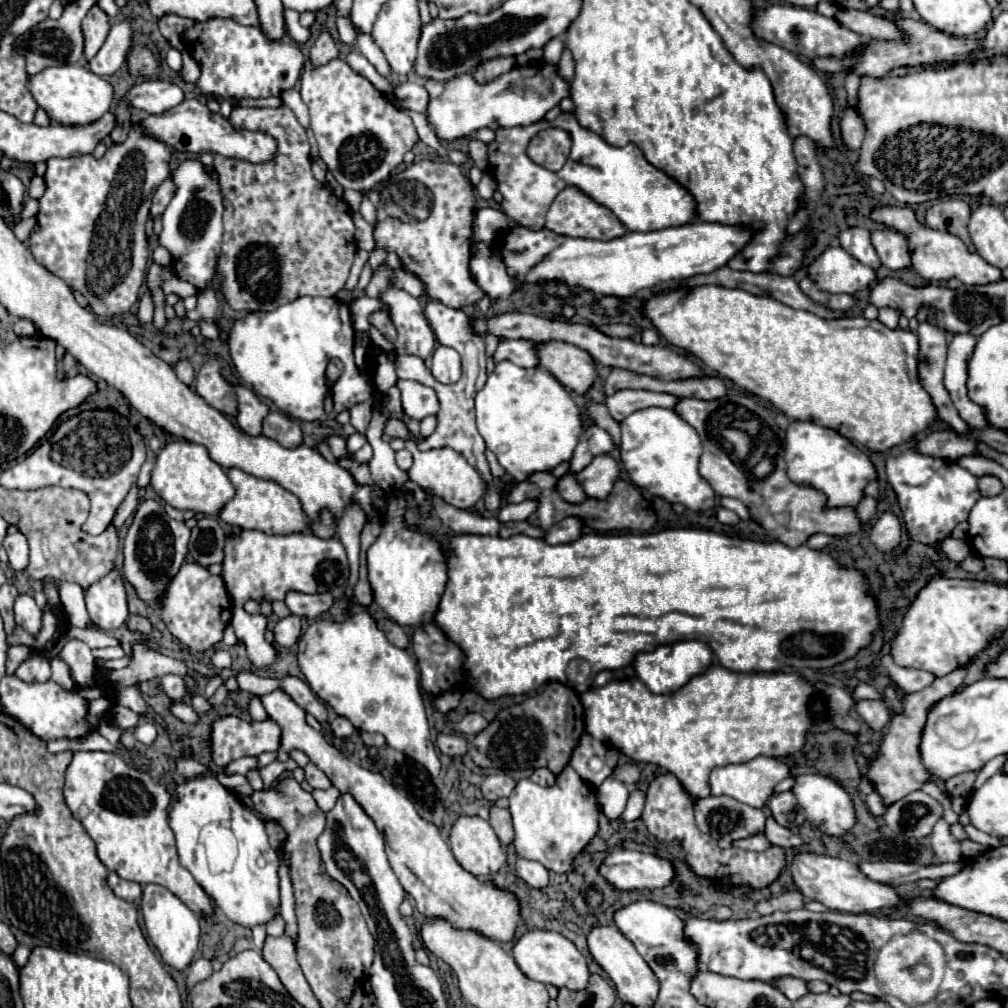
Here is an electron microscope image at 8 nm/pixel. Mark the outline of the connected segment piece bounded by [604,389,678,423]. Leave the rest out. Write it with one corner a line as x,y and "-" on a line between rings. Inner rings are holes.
626,389
626,391
616,391
614,395
608,395
604,399
604,405
608,407
612,419
616,419
620,423
634,411
640,411
646,407
674,407
676,401
678,399
674,399
674,395

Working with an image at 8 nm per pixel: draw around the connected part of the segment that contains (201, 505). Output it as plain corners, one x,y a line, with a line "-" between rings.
184,439
170,441
158,451
150,485
164,503
182,511
190,509
204,515
216,515
224,507
224,503
234,497
234,487
224,469
210,459
208,451
202,445

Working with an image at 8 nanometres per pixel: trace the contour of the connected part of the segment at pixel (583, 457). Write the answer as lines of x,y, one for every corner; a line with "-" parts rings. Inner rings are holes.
598,425
588,427
580,437
580,443
570,459
570,473
582,471
586,465
590,465
594,457
610,453
612,449
614,449
614,441
604,429
600,429

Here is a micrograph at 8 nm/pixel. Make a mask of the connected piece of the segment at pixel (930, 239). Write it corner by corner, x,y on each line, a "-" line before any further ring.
892,205
874,207
870,211
870,219
876,223
882,223
888,229
894,229
906,237
906,243
908,243
908,249
912,255
912,265
914,265
916,273
928,281
948,281
948,279
956,277
964,285
982,285
982,283
994,283
994,281
1002,279
1002,273
998,267
986,263
978,253
970,253
958,237
954,237
950,233
934,231
934,229
922,225
910,207
892,207

